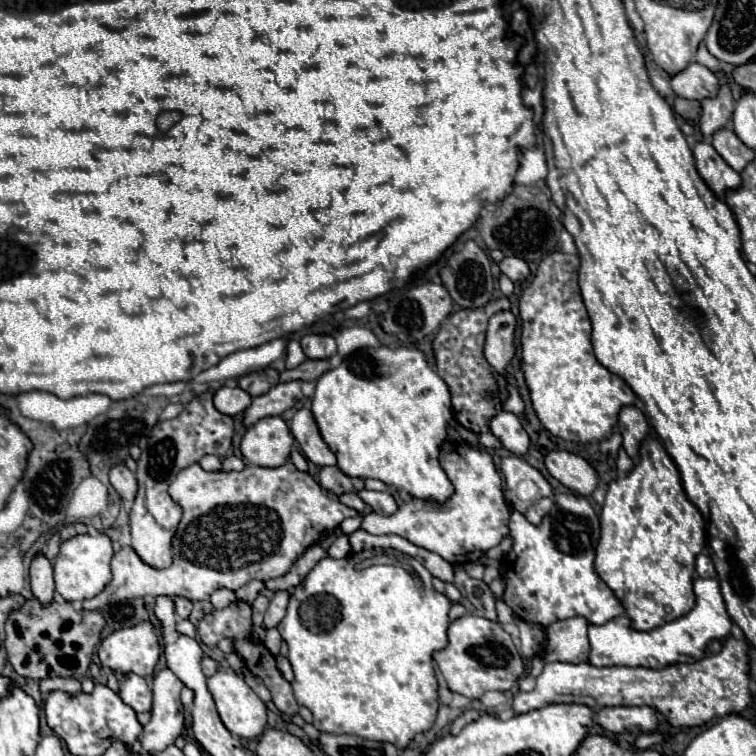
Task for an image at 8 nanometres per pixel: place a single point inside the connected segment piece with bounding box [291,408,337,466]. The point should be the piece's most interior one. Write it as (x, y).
(303, 427)

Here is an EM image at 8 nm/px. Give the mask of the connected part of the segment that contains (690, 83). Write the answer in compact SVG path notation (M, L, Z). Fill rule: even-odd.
M691 62L685 70L671 74L669 84L677 96L689 100L703 100L709 94L717 94L715 74L699 62Z

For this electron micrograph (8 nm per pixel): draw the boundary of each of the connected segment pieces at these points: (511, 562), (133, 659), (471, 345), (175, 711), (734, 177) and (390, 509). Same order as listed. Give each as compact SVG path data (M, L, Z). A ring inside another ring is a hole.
M559 494L551 512L543 518L539 526L531 524L521 512L513 510L509 518L509 538L513 540L511 552L503 560L503 580L505 580L505 604L525 622L533 622L539 626L549 626L549 622L561 618L583 616L591 624L609 622L621 614L625 614L623 602L613 594L613 590L599 578L595 572L595 548L599 544L599 516L595 514L593 506L583 496L575 494Z
M147 620L131 626L131 628L121 628L109 634L99 648L99 660L103 666L109 666L117 672L135 672L143 678L151 678L155 672L155 666L161 658L161 644L159 644L159 634L155 632L155 626Z
M497 298L477 310L459 310L447 318L445 326L437 332L433 340L433 352L437 358L437 374L449 386L455 420L463 428L477 434L489 432L489 414L493 414L493 406L497 406L497 402L503 402L503 396L499 394L499 386L491 374L491 368L483 358L483 344L485 344L485 330L487 330L489 318L495 312L507 310L507 308L509 308L509 300ZM489 392L495 392L497 396L487 398Z
M167 668L153 678L153 716L143 726L139 738L149 754L163 752L181 736L185 718L179 692L183 686L185 684Z
M697 142L693 146L693 156L701 178L719 198L723 198L723 192L727 188L741 186L739 172L735 172L709 142Z
M361 490L359 492L361 500L365 504L369 504L369 508L373 512L379 512L379 514L393 514L397 510L397 502L395 498L389 494L389 492L371 492L371 490Z

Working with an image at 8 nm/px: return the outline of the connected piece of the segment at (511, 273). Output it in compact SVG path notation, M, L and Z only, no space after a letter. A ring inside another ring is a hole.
M507 256L507 258L503 258L503 260L499 262L499 268L501 268L501 272L507 274L513 282L525 280L525 278L529 276L527 264L525 264L521 258L517 258L517 256Z

